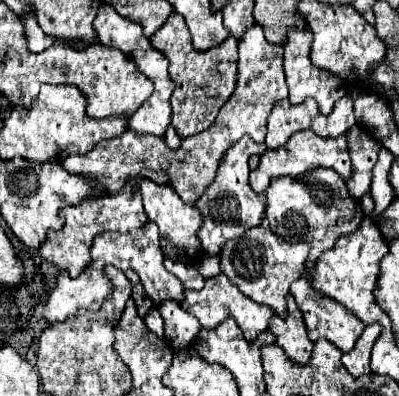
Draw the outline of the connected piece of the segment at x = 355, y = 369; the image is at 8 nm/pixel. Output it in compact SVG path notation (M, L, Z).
M367 325L363 335L357 339L355 347L343 355L343 365L345 369L353 375L353 377L361 377L361 375L369 375L369 357L371 357L371 349L375 339L381 335L381 327L379 325Z

